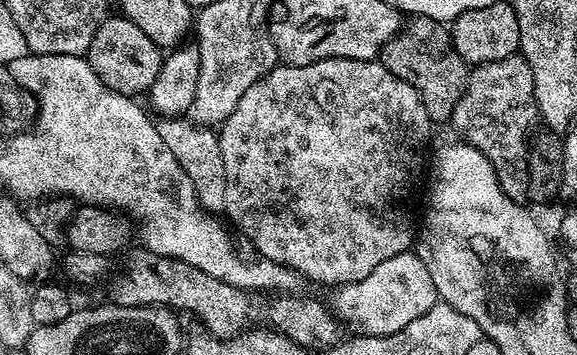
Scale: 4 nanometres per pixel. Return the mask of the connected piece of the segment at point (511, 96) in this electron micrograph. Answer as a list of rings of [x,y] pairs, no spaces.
[[[519,53],[506,59],[474,66],[469,72],[469,84],[465,86],[459,105],[455,105],[451,126],[464,142],[487,157],[499,181],[501,191],[519,204],[528,197],[526,174],[527,125],[539,121],[535,101],[535,81],[527,61]]]

